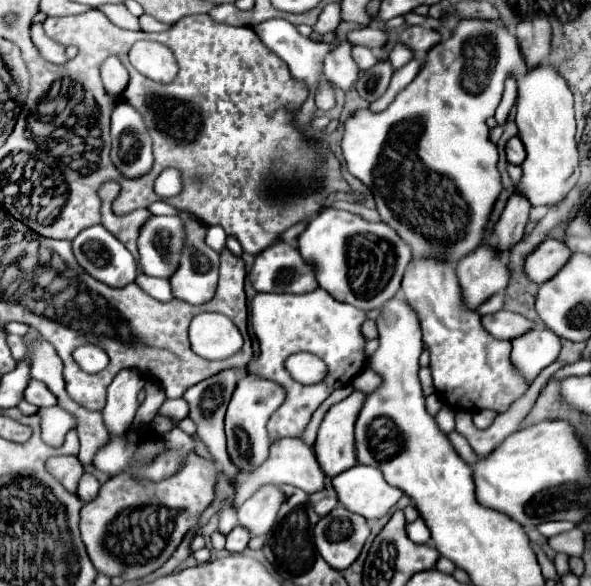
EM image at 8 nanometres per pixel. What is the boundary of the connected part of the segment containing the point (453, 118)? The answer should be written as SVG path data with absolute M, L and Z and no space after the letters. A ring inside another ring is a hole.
M461 19L451 37L425 53L417 77L381 113L359 109L345 121L343 157L351 175L361 179L377 203L379 217L413 249L413 257L435 257L457 263L481 245L483 229L501 193L497 147L489 141L485 119L493 117L507 77L527 73L517 37L501 19Z

